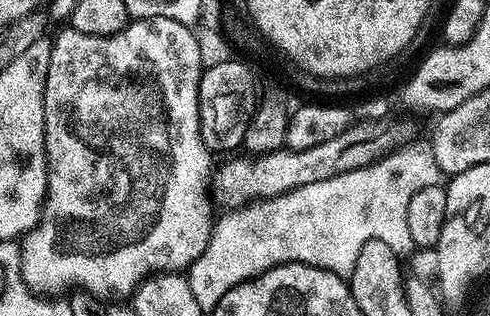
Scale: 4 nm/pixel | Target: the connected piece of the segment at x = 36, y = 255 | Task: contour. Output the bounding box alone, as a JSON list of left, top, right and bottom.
[20,18,215,296]

